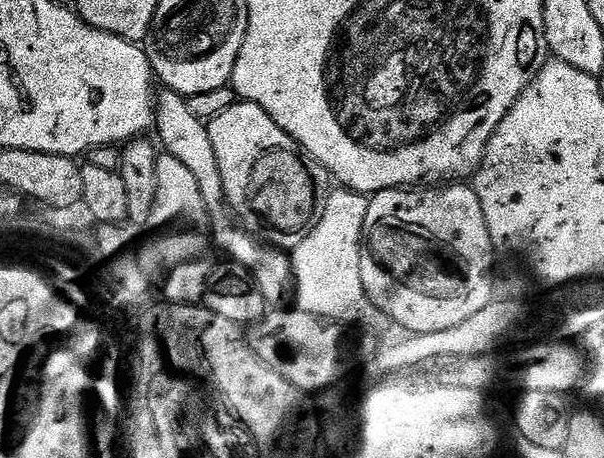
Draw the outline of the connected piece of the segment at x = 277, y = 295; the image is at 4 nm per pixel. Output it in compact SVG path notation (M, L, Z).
M160 90L155 99L155 125L154 130L159 131L158 142L161 144L162 150L168 155L177 157L177 161L181 161L181 165L189 168L189 173L193 173L193 177L197 180L197 189L201 189L201 201L205 201L205 209L207 210L207 218L211 224L211 233L213 243L216 248L219 247L224 251L226 258L233 263L239 263L243 268L255 278L255 285L259 288L259 292L266 297L268 304L279 305L283 298L288 298L289 284L292 282L291 277L291 260L282 250L276 249L258 239L251 234L250 231L243 230L239 226L234 215L231 214L231 208L227 205L225 197L225 189L221 185L221 171L217 169L217 153L213 153L213 141L209 141L209 129L204 120L197 118L189 109L186 98L179 95L176 91Z

